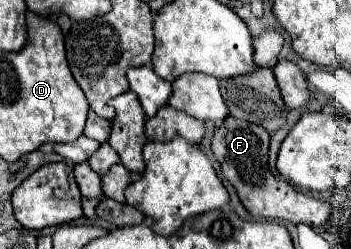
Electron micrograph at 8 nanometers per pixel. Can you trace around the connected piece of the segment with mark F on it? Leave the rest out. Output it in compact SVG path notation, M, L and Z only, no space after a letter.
M227 116L225 122L215 128L211 140L211 150L215 158L221 162L223 176L233 184L243 206L255 218L279 218L289 220L293 224L309 224L313 228L325 224L333 212L333 206L325 200L317 200L299 192L297 188L285 184L283 180L277 180L267 168L267 148L269 148L269 132L265 128L233 116Z

